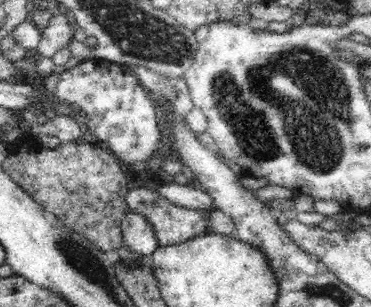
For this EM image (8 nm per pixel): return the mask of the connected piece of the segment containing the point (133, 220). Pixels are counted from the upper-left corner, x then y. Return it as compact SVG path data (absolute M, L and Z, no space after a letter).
M127 209L126 215L122 218L121 232L122 247L140 256L150 258L159 247L154 228L143 215L135 211Z

